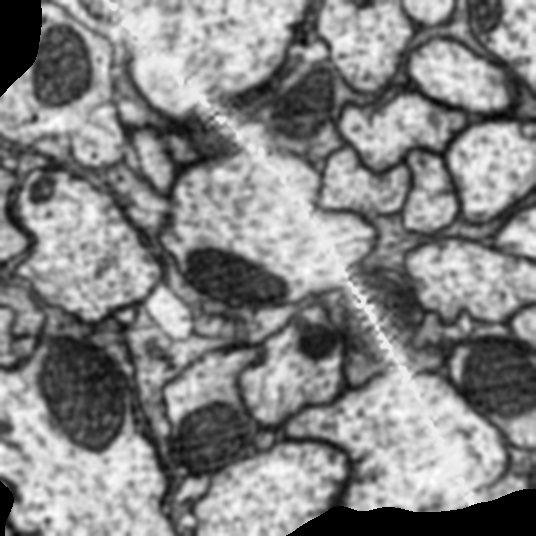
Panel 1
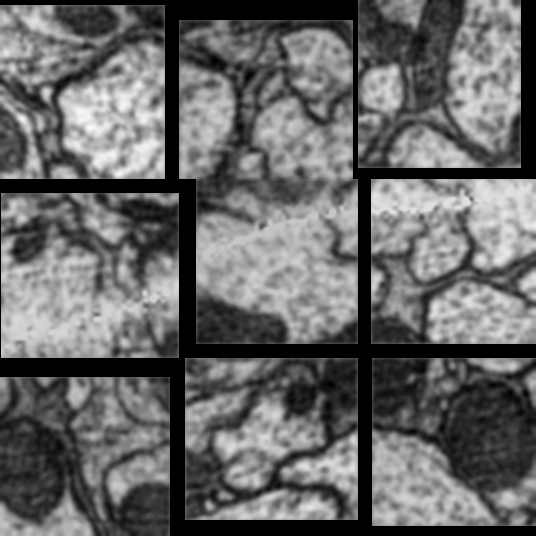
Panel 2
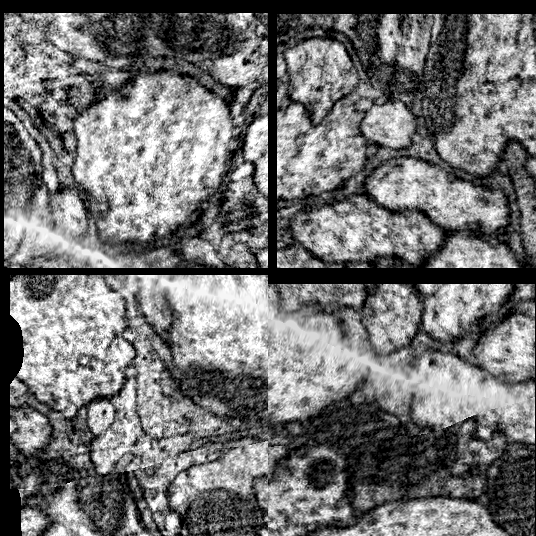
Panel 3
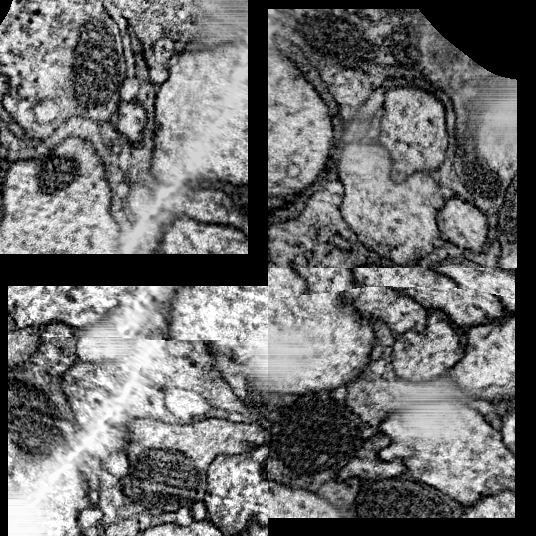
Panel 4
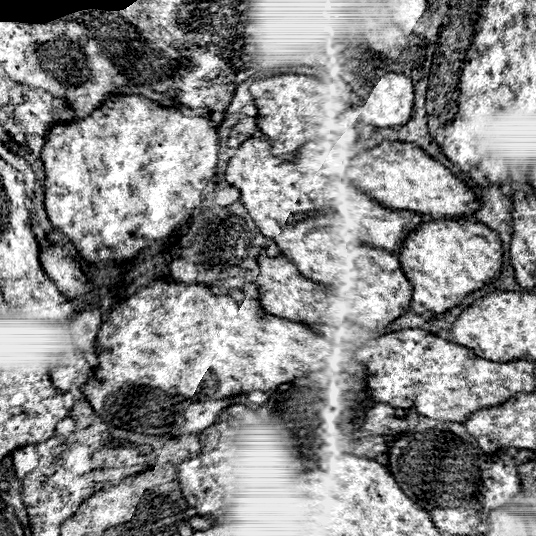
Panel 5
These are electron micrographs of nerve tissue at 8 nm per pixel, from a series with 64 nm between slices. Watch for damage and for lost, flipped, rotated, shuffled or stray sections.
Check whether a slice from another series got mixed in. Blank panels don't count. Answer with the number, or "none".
none

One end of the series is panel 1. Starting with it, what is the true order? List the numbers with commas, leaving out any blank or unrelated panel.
1, 5, 2, 3, 4

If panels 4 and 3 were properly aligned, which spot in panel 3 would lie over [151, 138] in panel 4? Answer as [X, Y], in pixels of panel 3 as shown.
[86, 209]

